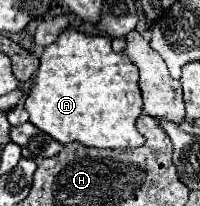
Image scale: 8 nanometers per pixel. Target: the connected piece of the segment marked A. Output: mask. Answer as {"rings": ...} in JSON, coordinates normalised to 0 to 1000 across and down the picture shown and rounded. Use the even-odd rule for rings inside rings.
{"rings":[[[325,136],[285,194],[215,233],[195,282],[195,330],[155,379],[155,437],[125,485],[125,534],[145,544],[145,592],[245,650],[265,680],[305,699],[405,689],[465,718],[685,718],[725,680],[675,621],[675,583],[715,544],[705,447],[685,417],[695,340],[675,311],[555,243],[545,175],[425,175],[365,136]]]}

